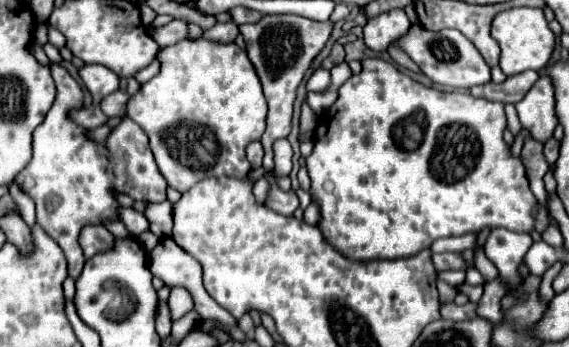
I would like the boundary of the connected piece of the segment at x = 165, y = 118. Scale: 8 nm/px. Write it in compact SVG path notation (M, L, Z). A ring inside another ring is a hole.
M185 38L185 40L181 40L181 42L173 44L173 46L161 48L161 50L159 50L159 54L157 54L157 58L161 60L161 72L159 72L155 78L151 78L149 82L141 84L139 92L137 92L137 94L135 94L135 96L129 100L129 104L127 104L127 116L129 116L133 122L137 122L137 124L139 124L139 126L145 130L145 134L149 136L149 146L151 146L151 150L153 150L155 162L157 162L157 166L159 166L159 172L163 174L163 178L167 180L167 184L169 184L171 188L179 190L179 192L185 192L185 190L189 190L191 186L195 186L195 182L199 182L203 176L215 176L215 178L219 178L219 176L245 178L245 176L249 174L249 170L251 170L249 160L245 158L245 146L247 146L249 142L253 142L253 140L259 140L259 138L261 138L261 134L263 134L263 130L265 130L265 114L267 114L267 102L265 102L265 96L263 96L263 90L261 90L261 82L259 82L259 78L257 78L257 72L255 72L253 64L249 62L249 58L247 58L245 50L241 50L237 44L205 42L205 38L197 38L197 40L189 40L189 38ZM185 122L187 122L187 132L189 132L189 138L187 138L187 134L185 134L185 138L183 138L183 136L179 136L179 130L183 130L183 128L185 128ZM203 128L207 128L207 130L209 130L209 132L215 136L215 142L217 142L219 152L217 152L217 158L215 158L215 162L213 162L211 166L207 166L207 168L203 166L203 168L197 168L197 170L195 170L195 160L189 160L189 158L185 158L183 154L195 156L197 132L203 132ZM181 138L183 138L183 140L191 140L191 142L187 142L187 144L181 148L181 142L183 142Z

